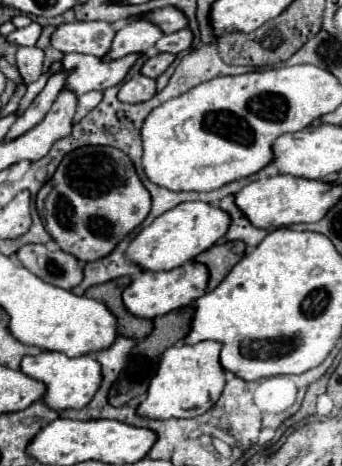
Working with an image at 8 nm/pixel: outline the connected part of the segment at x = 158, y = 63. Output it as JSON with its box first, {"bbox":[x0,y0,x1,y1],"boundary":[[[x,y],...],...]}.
{"bbox":[140,53,174,79],"boundary":[[[158,53],[150,59],[146,59],[146,63],[142,65],[140,73],[146,75],[146,77],[152,77],[152,79],[158,79],[166,69],[168,65],[174,61],[174,55],[172,53]]]}

